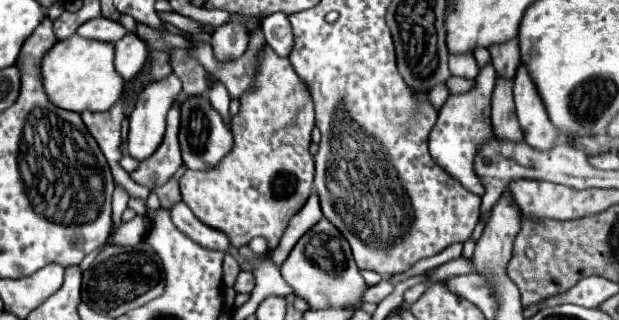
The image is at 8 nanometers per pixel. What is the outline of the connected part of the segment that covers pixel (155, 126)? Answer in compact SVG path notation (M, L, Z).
M170 74L156 82L150 82L150 86L146 86L146 90L140 92L138 102L130 114L130 132L128 132L128 150L134 160L142 162L156 152L156 148L160 146L164 138L166 114L180 96L182 96L182 83L175 74Z

